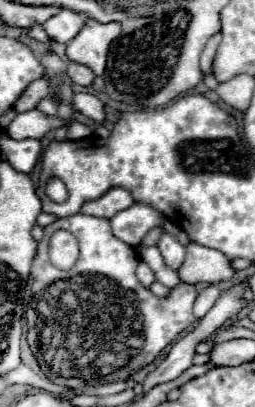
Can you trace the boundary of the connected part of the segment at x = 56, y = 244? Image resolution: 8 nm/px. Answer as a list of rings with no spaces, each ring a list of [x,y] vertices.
[[[54,234],[50,238],[50,260],[54,266],[68,270],[72,264],[76,264],[78,256],[78,242],[70,234]]]

